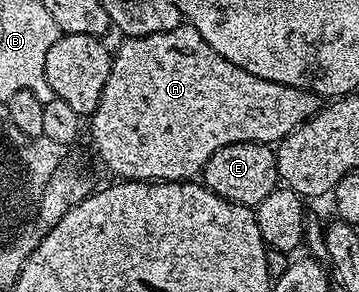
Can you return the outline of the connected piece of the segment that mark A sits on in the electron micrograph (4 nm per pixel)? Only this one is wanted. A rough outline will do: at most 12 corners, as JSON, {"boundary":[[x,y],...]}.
{"boundary":[[188,23],[121,41],[88,120],[122,180],[188,180],[318,113]]}

